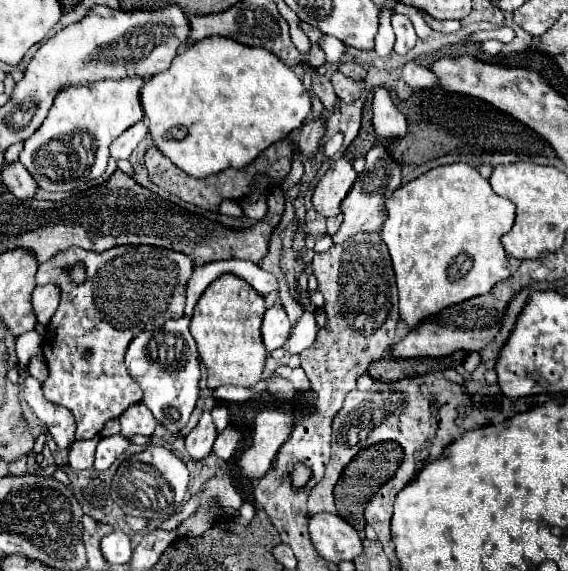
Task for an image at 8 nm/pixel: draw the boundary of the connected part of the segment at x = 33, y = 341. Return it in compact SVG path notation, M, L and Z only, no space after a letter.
M29 331L29 333L25 333L25 335L19 335L17 337L17 355L19 355L19 363L23 365L23 367L27 367L27 359L29 357L25 357L25 353L41 353L41 335L37 333L37 331Z

